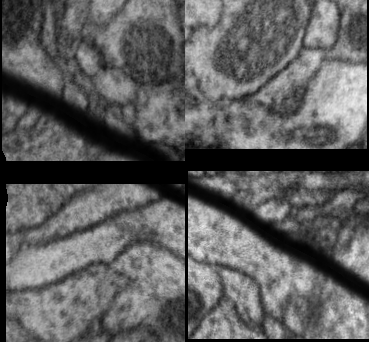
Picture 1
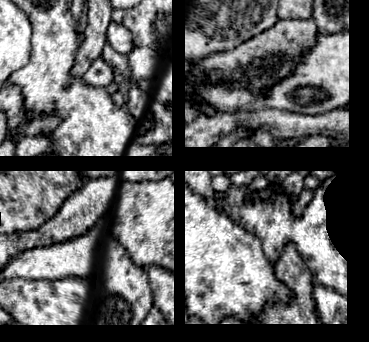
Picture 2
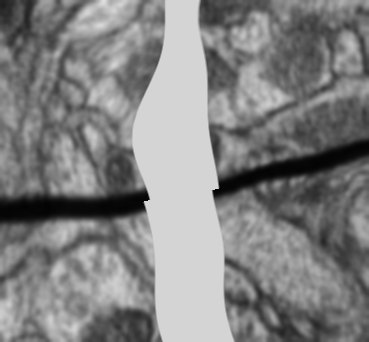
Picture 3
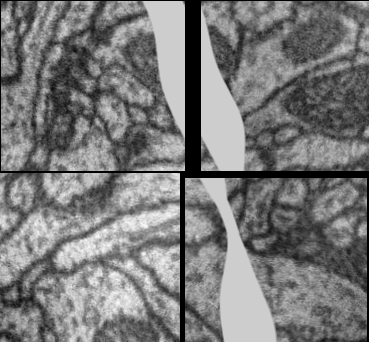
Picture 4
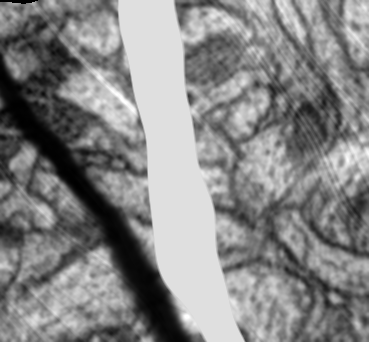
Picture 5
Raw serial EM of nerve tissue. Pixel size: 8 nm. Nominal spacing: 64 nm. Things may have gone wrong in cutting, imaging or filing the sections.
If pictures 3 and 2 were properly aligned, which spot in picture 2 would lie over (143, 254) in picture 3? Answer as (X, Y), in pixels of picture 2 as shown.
(137, 238)

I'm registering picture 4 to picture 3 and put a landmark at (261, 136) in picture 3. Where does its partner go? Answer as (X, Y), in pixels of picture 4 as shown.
(259, 119)

